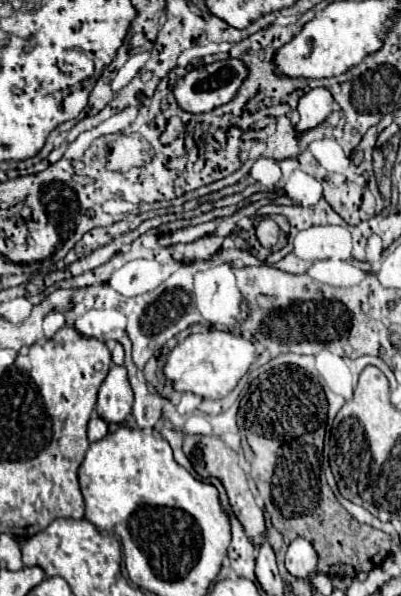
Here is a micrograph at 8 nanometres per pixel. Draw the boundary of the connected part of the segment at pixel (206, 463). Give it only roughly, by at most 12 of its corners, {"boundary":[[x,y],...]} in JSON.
{"boundary":[[185,435],[183,451],[201,477],[219,477],[255,545],[265,539],[237,453],[215,435]]}

